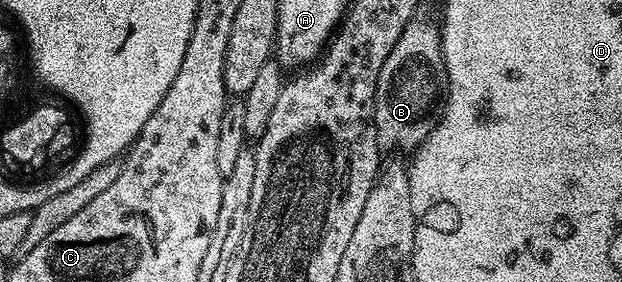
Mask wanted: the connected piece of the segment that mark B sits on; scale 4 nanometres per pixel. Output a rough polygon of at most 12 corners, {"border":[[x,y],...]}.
{"border":[[416,18],[381,66],[380,149],[414,153],[443,114],[441,28]]}

